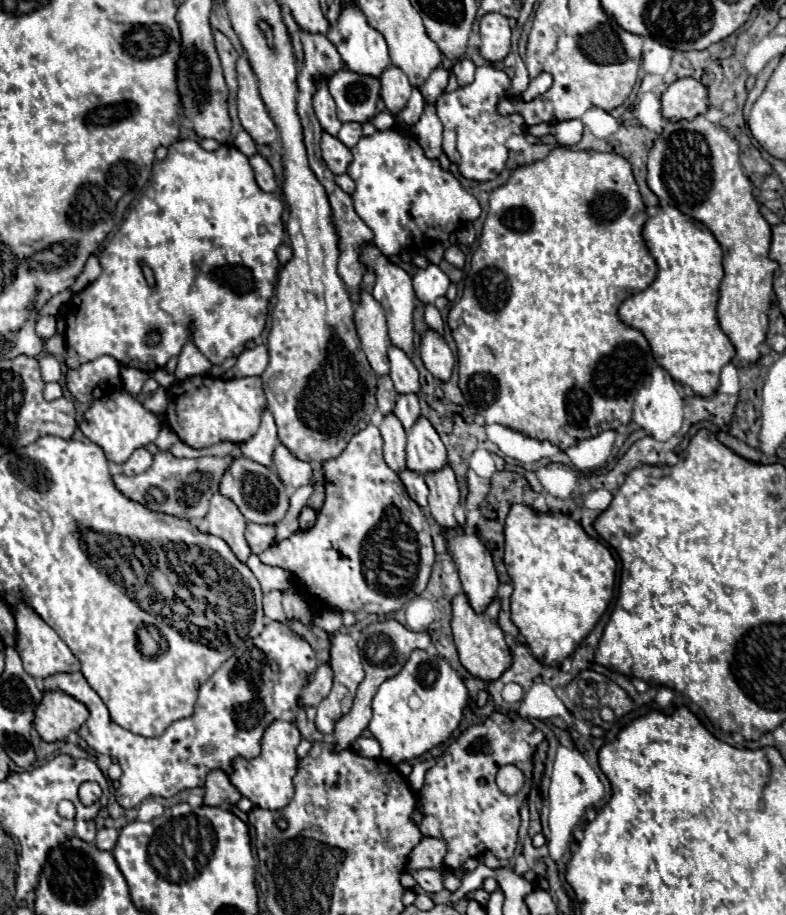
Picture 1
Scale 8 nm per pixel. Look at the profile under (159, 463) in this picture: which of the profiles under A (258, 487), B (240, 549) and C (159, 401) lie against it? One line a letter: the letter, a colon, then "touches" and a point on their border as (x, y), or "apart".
A: touches (225, 472)
B: touches (208, 507)
C: apart

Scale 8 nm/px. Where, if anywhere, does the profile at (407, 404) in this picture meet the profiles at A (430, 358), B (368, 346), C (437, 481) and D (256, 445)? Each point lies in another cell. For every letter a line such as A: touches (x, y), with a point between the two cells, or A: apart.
A: apart
B: apart
C: apart
D: apart

